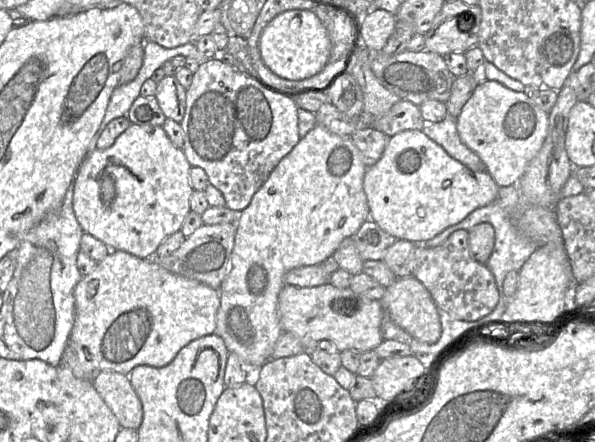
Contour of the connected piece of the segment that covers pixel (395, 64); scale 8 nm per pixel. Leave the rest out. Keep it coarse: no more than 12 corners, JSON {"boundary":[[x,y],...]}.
{"boundary":[[370,51],[386,89],[417,106],[446,103],[456,78],[443,56]]}

